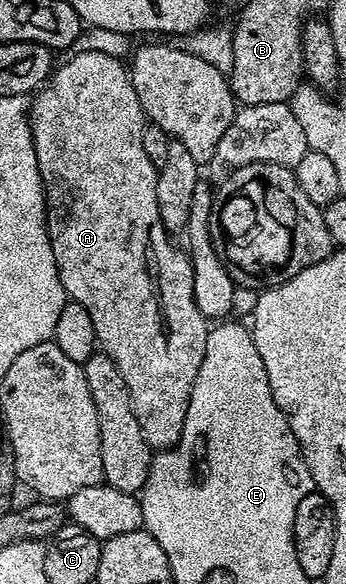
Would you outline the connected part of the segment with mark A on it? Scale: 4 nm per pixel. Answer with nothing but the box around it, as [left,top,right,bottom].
[30,50,210,449]

